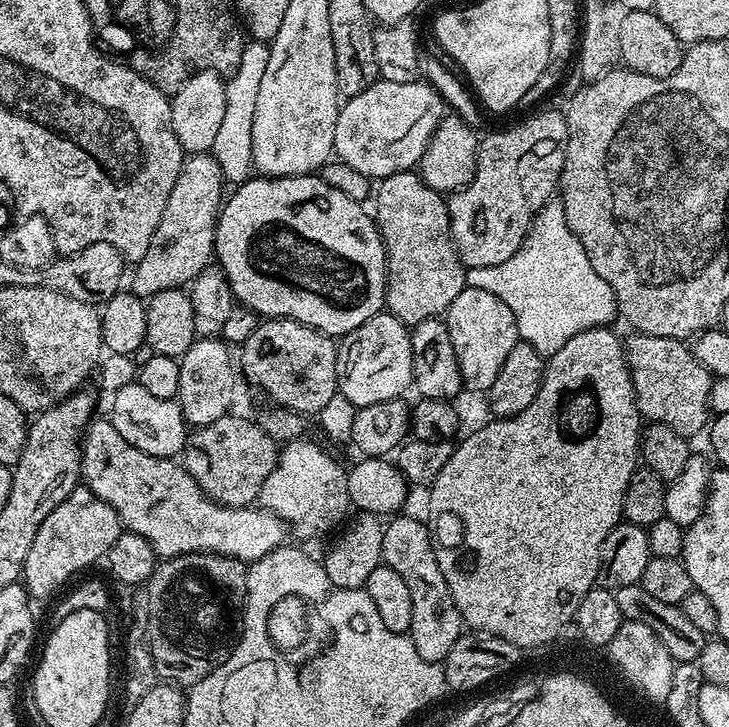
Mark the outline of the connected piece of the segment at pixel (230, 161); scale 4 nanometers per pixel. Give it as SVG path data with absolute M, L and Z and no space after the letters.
M252 40L245 43L242 50L242 62L238 62L238 70L227 77L224 89L226 90L226 111L218 129L218 135L214 137L214 146L210 155L216 159L222 170L225 181L229 185L239 186L253 175L252 167L252 131L254 130L254 109L258 106L258 86L262 83L262 74L266 74L266 65L270 63L270 47L265 41Z

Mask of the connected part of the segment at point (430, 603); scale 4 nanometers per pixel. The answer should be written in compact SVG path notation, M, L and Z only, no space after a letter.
M393 515L389 519L392 521L383 525L381 561L383 567L396 571L410 589L414 614L410 617L407 635L412 637L414 650L418 650L426 662L440 664L446 654L450 654L450 646L454 646L462 635L460 611L454 606L454 598L446 586L446 578L442 578L442 570L438 570L438 558L429 525L404 515Z

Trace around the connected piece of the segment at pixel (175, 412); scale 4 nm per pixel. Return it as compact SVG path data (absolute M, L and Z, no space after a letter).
M139 382L130 383L118 391L108 418L118 434L143 453L160 459L171 459L183 453L188 426L179 403L176 400L156 398L154 394L142 389Z

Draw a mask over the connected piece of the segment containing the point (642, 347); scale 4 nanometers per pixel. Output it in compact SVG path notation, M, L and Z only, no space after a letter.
M637 332L631 335L624 342L625 356L641 417L649 423L670 425L681 436L692 438L703 427L705 429L710 420L712 374L681 340Z

